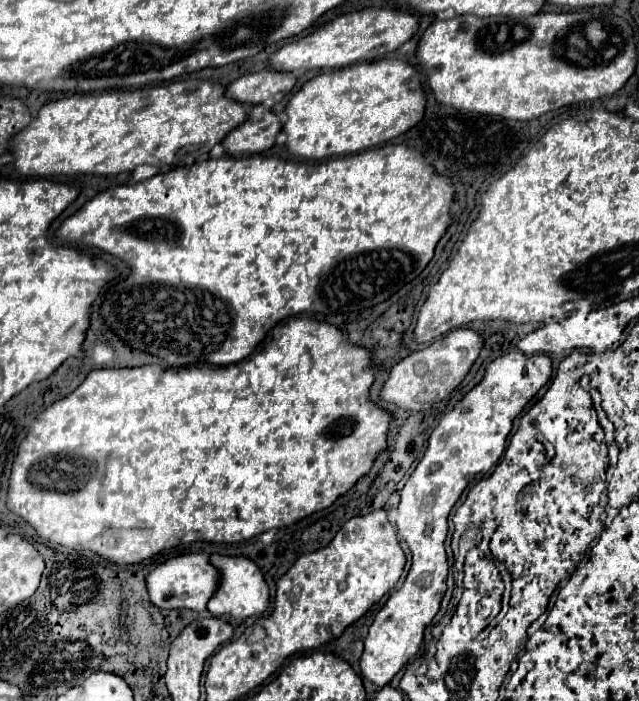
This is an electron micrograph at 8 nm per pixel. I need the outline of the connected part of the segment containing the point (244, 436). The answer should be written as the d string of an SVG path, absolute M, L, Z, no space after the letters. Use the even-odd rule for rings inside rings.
M287 318L277 324L275 330L259 344L259 348L241 362L219 368L191 368L173 370L163 366L139 366L119 370L93 370L87 380L69 396L57 400L45 408L31 424L19 454L13 462L7 508L31 524L43 540L53 540L69 548L87 548L103 554L117 564L137 564L153 554L191 542L225 542L235 544L259 536L271 528L285 528L297 520L329 508L339 496L355 486L365 474L369 474L375 458L387 448L387 434L393 416L369 398L369 388L375 382L375 370L371 364L371 352L363 346L349 342L349 338L329 322L317 322L313 318ZM243 496L251 496L253 502L243 506Z

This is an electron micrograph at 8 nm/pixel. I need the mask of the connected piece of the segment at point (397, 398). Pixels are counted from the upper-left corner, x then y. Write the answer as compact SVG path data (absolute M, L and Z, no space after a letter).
M459 328L437 340L435 344L417 350L391 368L389 380L381 388L381 400L407 408L411 412L427 410L445 396L449 396L469 374L473 362L483 348L483 338L471 328Z

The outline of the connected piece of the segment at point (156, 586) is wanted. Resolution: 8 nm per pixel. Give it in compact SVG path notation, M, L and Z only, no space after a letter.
M191 552L191 554L169 558L167 562L159 564L155 570L147 574L145 584L147 584L149 600L159 608L189 608L189 610L203 612L207 608L209 598L217 590L219 572L215 566L211 566L207 554Z

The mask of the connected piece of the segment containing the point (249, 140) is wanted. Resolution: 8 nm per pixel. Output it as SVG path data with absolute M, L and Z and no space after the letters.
M257 104L251 108L249 118L227 134L223 146L229 154L241 154L241 152L259 154L275 146L281 128L283 122L279 120L279 116L267 110L263 104Z

